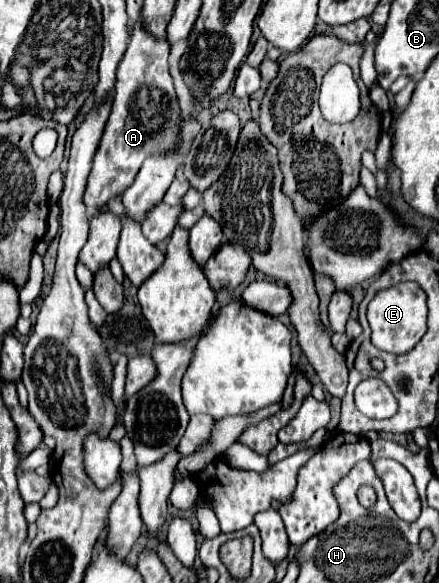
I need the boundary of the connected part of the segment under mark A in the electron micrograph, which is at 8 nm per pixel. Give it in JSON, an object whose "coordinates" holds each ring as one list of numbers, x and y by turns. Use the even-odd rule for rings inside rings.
{"coordinates":[[136,21,126,55,116,71,112,111,94,157,92,173,88,177,88,187,84,193,84,205,88,213,104,207,112,195,124,193,124,189,132,185,148,155,158,155,176,147,176,119,180,115,180,107,168,71,168,55,170,45,166,37,156,39,146,31,142,21]]}

